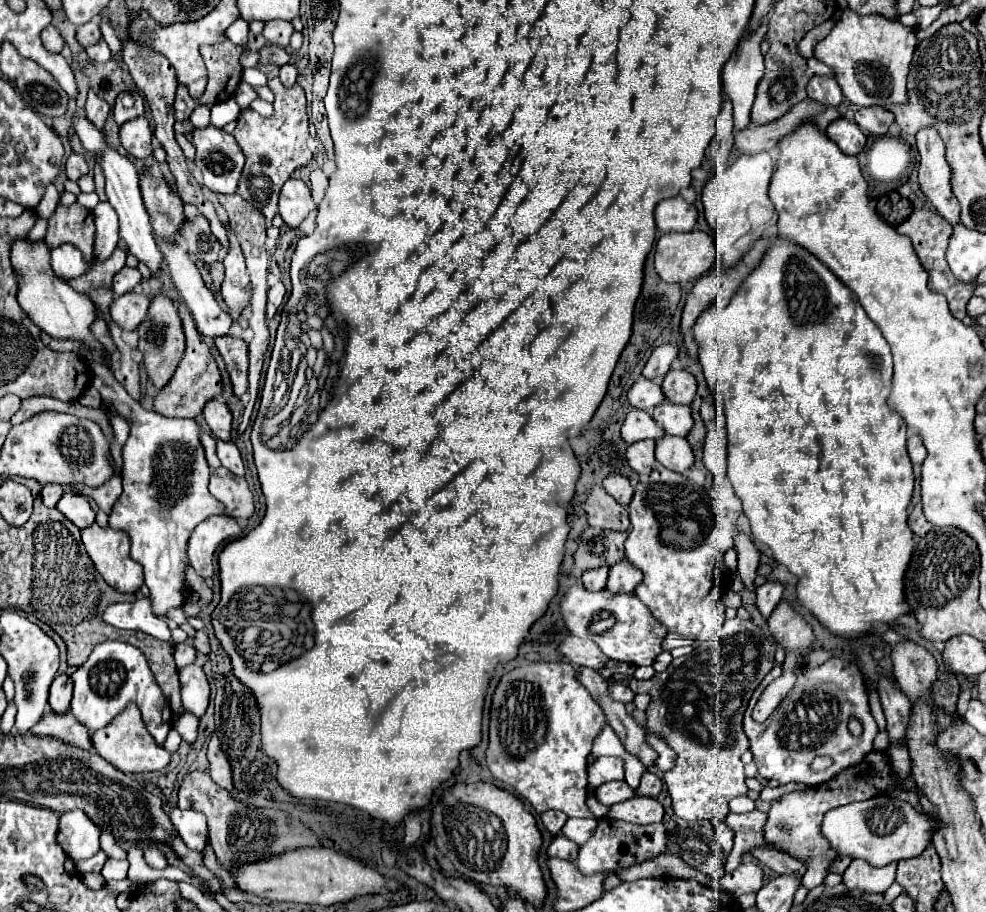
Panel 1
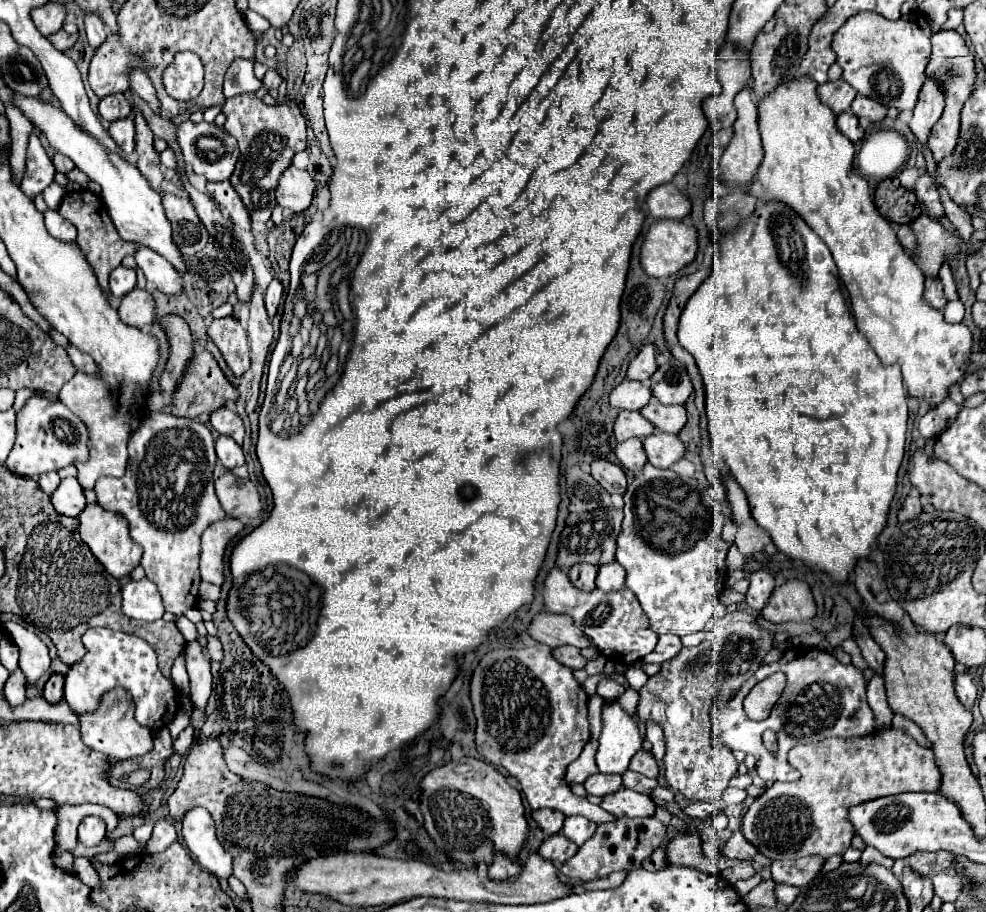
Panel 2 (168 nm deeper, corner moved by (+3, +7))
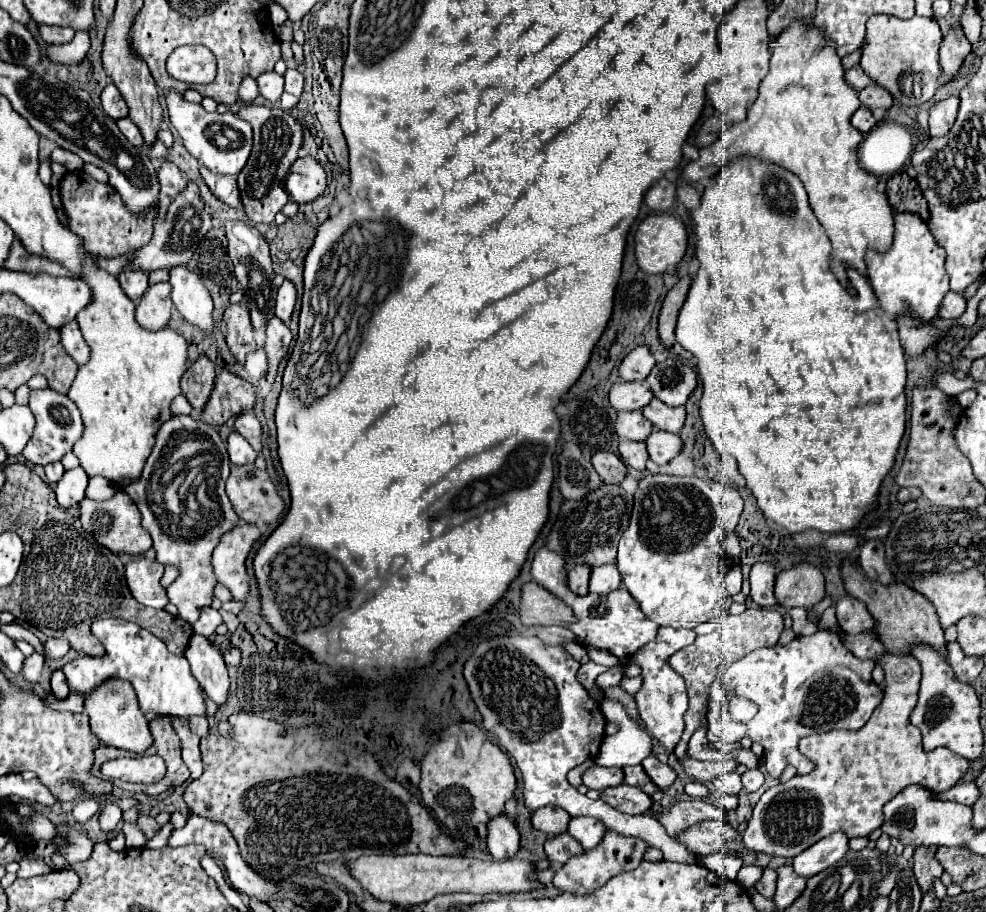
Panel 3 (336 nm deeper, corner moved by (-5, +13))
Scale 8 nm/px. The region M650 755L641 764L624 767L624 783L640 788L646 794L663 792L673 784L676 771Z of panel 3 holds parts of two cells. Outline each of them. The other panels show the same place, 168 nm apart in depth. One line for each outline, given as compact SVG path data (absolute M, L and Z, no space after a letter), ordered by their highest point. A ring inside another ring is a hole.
M654 755L644 758L641 765L646 774L648 774L649 778L652 779L652 782L654 782L654 784L663 791L669 788L676 778L676 771L668 766L669 764L665 764L664 762L658 760L658 758Z
M641 764L624 767L623 771L625 775L624 783L629 786L640 788L640 790L649 795L656 794L656 792L663 792L662 789L658 788L658 786L652 782L652 779L646 774Z

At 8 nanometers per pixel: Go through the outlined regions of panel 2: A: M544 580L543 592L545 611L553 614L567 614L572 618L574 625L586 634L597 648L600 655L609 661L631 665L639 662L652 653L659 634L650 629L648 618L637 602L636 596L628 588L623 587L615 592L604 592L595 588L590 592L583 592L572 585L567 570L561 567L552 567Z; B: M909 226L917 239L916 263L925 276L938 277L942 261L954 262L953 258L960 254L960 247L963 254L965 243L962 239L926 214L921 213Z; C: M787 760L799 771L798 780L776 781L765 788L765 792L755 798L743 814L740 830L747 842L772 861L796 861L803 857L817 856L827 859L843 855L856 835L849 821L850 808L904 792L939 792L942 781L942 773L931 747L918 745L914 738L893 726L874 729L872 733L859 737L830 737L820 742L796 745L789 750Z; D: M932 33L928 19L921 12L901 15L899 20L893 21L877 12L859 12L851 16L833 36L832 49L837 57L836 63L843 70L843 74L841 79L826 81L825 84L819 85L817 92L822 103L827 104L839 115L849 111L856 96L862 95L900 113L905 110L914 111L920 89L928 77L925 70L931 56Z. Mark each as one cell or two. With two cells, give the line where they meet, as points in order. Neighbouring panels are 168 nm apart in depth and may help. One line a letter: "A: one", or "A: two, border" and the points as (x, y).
A: one
B: one
C: one
D: two, border (841, 79), (843, 78), (857, 94)

